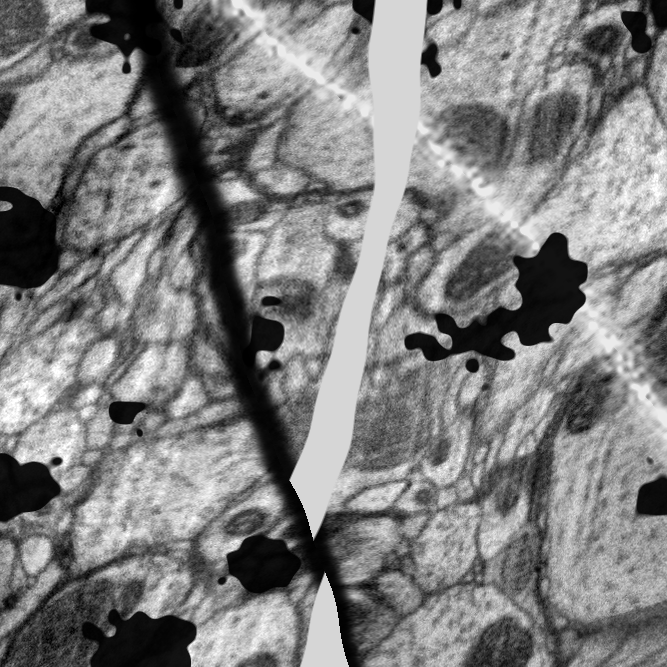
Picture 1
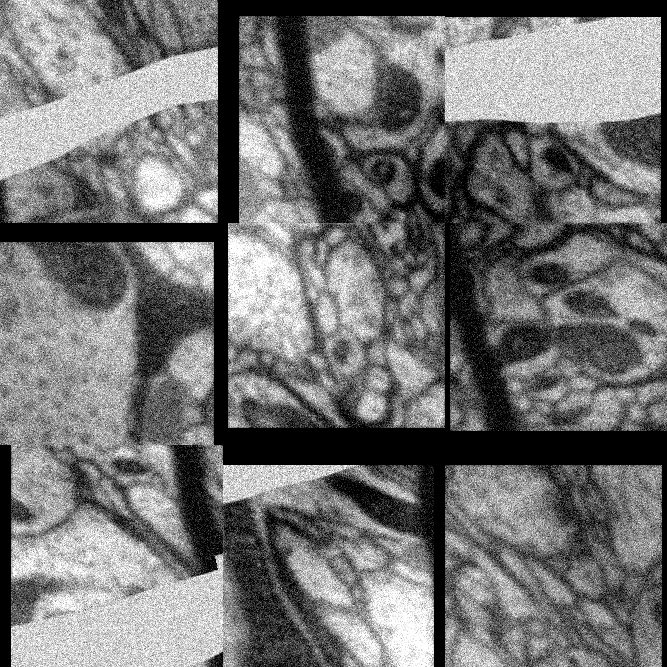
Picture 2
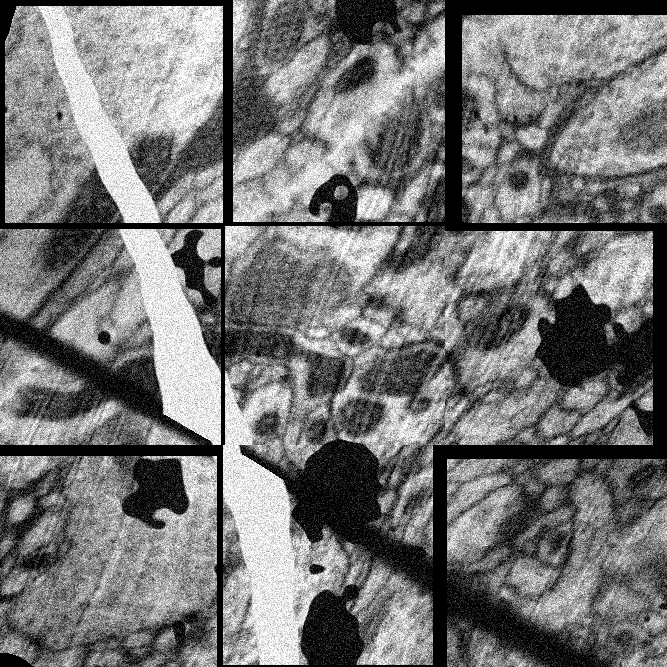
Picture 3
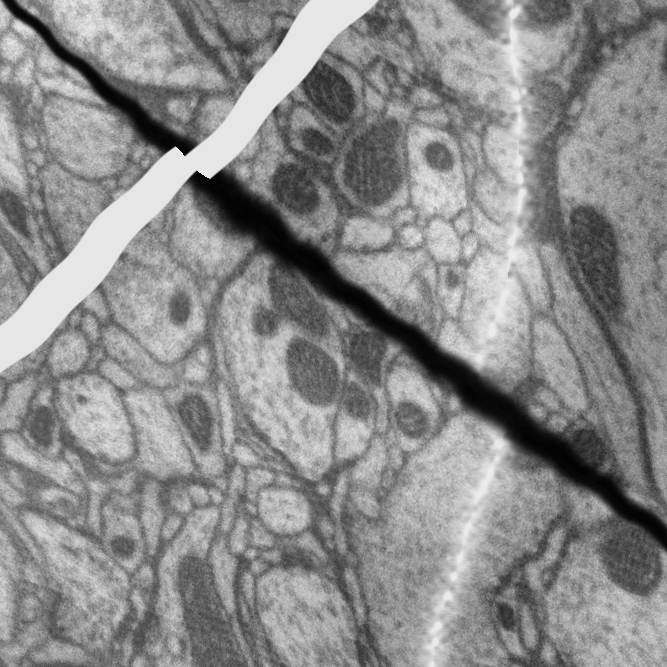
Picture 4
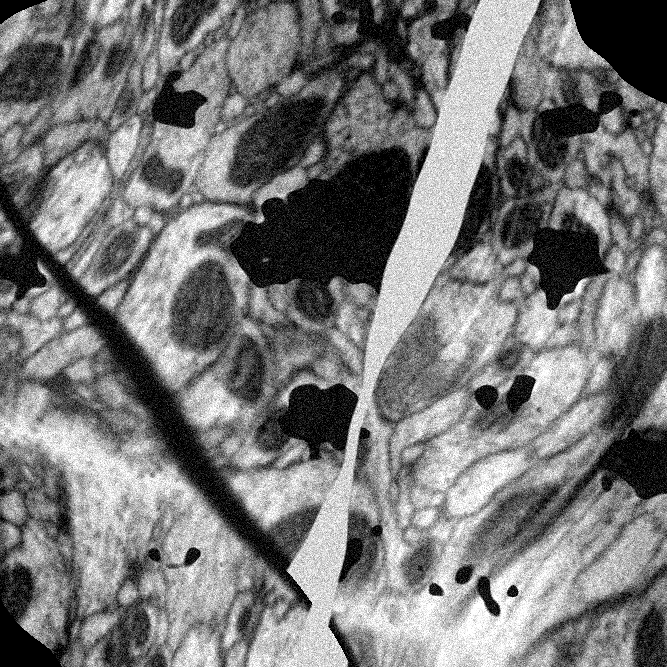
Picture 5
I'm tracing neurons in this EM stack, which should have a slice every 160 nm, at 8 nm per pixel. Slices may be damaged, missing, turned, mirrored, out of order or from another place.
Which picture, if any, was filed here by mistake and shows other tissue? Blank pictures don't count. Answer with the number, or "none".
none

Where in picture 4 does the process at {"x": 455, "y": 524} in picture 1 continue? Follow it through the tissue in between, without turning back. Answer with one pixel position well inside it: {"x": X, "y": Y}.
{"x": 436, "y": 184}

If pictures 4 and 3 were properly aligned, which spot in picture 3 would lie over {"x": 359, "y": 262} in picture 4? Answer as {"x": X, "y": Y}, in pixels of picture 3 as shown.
{"x": 352, "y": 246}

